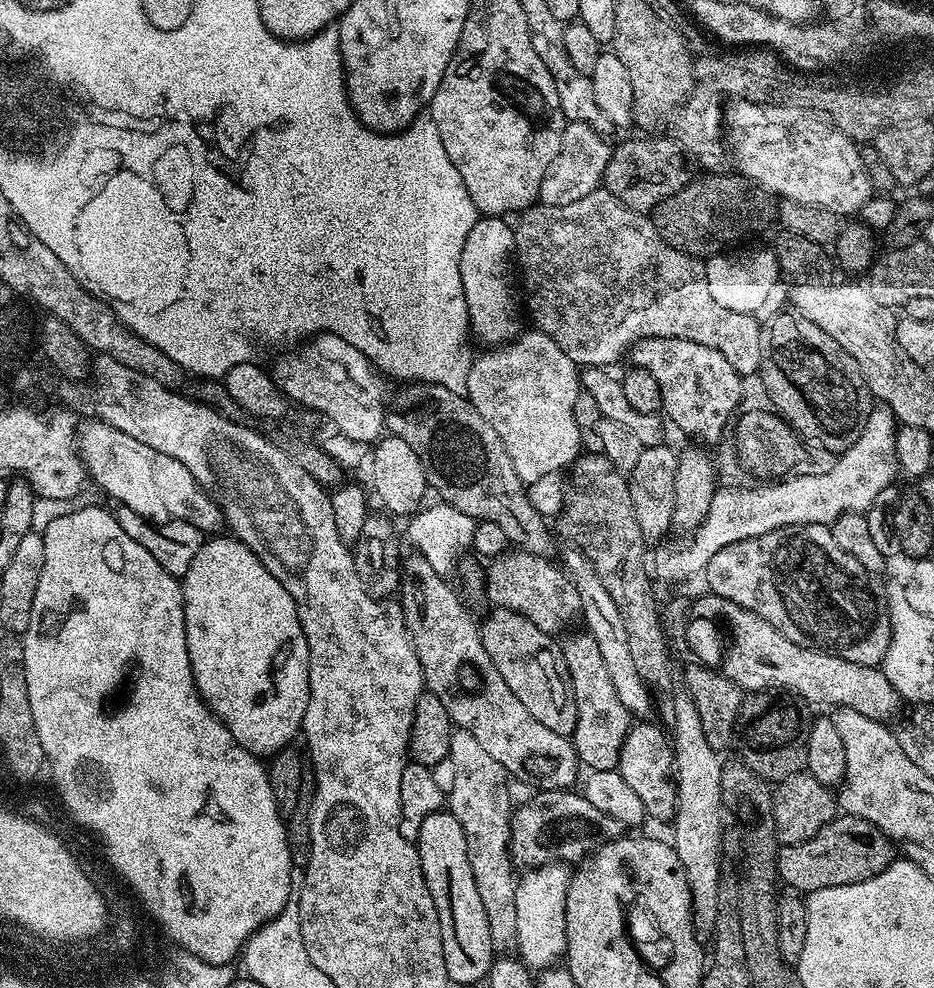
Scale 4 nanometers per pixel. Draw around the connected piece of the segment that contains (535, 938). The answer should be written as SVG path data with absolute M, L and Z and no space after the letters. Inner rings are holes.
M548 863L544 867L533 867L525 871L519 877L516 885L516 905L518 906L518 934L516 935L515 947L518 951L519 959L523 960L532 970L544 970L555 965L556 960L565 955L568 950L566 942L566 911L565 911L565 876L560 863Z

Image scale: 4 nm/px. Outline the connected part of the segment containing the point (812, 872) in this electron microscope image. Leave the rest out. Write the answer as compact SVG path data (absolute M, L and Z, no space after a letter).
M842 814L806 843L781 845L777 851L777 877L793 891L809 894L818 889L854 885L882 873L895 859L892 842L872 823Z

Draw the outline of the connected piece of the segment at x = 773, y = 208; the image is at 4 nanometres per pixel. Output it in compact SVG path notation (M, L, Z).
M700 174L697 178L689 179L688 185L674 194L670 194L666 199L657 204L650 213L651 227L656 229L657 236L674 250L684 252L687 256L697 258L707 258L710 256L721 255L731 244L736 244L739 240L744 240L747 236L752 236L755 232L760 232L763 228L768 228L774 224L774 217L777 215L778 208L774 203L773 197L764 189L745 180L739 174L724 176L728 174Z

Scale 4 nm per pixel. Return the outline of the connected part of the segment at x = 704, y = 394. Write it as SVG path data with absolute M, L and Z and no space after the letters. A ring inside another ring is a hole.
M646 338L637 340L630 349L632 364L646 370L658 378L658 386L662 390L662 412L669 421L673 420L688 436L697 436L708 444L716 444L724 436L724 427L737 415L742 404L742 376L737 365L724 357L719 348L711 344L699 344L693 340L680 338Z

